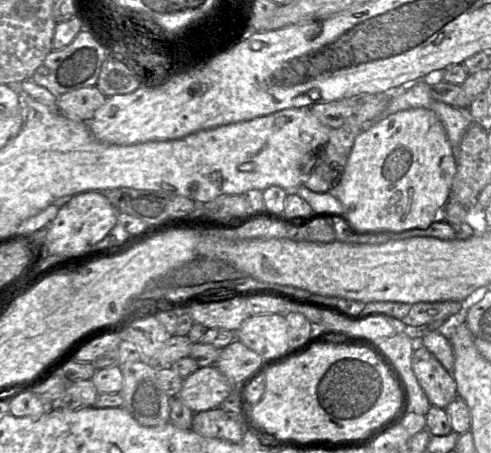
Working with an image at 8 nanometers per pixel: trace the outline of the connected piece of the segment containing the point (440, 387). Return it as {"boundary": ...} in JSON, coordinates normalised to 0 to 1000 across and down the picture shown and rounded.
{"boundary":[[[857,759],[845,762],[839,815],[880,896],[906,903],[931,872],[931,848],[921,823]]]}

